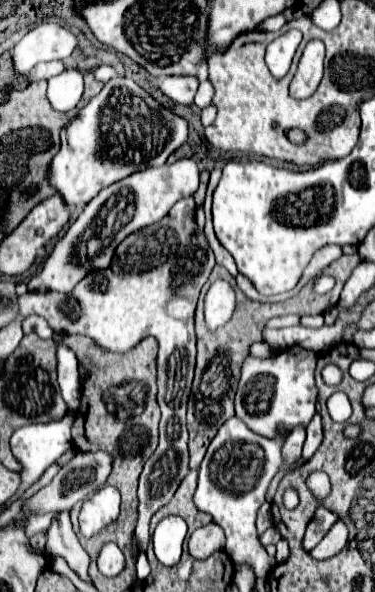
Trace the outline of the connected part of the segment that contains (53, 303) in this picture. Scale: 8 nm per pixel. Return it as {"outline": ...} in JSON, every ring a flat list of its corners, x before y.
{"outline":[[182,198,172,206,172,210,156,224,142,228,134,234,130,234,118,248,112,260,112,266,108,270,94,270,90,272,70,294,60,292,26,292,18,298,20,314,38,314,44,316,50,322,50,328,56,334,82,334,92,338,96,346,100,346,106,352,128,352,132,350,138,340,146,336,154,336,158,340,158,406,162,412,160,420,160,444,154,450,154,454,144,464,144,476,140,480,138,490,138,524,136,524,136,538,132,537,135,555,146,550,150,540,150,518,156,514,162,506,166,506,182,478,188,474,188,430,186,430,186,402,190,396,190,386,194,378,194,364,196,364,196,334,194,334,194,310,200,296,200,290,204,282,208,280,210,272,214,268,214,254,206,242,204,232,198,232,194,222,194,200]]}

